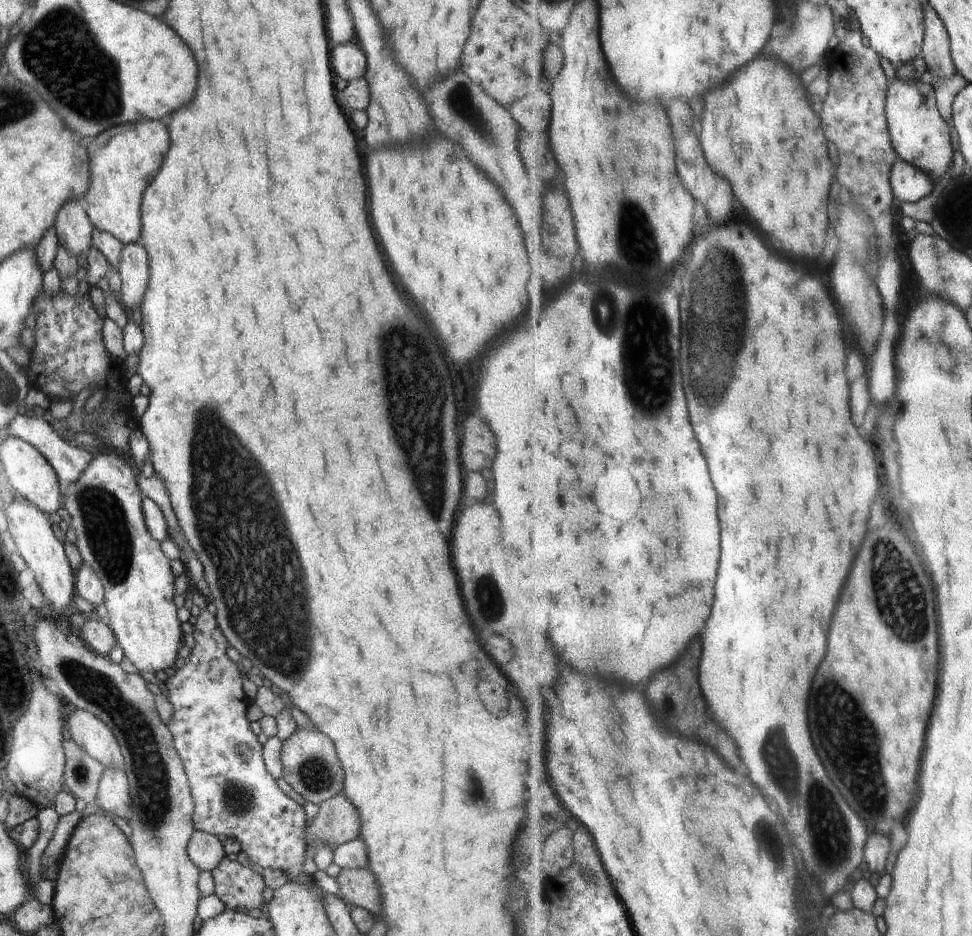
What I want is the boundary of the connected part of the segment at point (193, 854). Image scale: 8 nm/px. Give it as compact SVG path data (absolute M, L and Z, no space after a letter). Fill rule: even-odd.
M195 830L188 842L187 853L198 870L212 872L226 856L222 844L217 836Z

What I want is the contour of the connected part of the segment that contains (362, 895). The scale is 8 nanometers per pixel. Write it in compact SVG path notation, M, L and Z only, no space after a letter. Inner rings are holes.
M366 867L340 868L336 881L341 892L340 898L352 908L368 910L373 916L382 912L382 896L376 884L376 876Z

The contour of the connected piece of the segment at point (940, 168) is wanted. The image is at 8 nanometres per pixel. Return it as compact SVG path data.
M896 78L888 90L888 120L892 140L900 158L930 174L938 182L950 164L954 166L954 142L950 126L938 110L936 92L930 79L914 84Z

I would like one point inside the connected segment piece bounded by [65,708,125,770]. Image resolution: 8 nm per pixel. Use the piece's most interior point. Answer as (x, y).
(91, 734)

